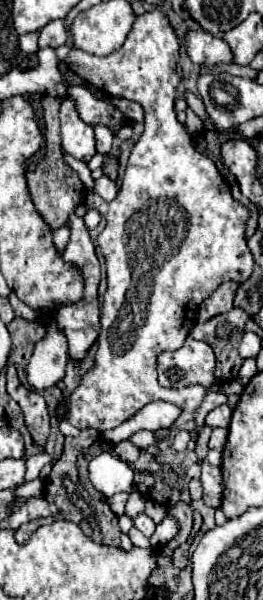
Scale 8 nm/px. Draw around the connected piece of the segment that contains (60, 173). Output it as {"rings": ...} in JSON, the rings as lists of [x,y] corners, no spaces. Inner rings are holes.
{"rings":[[[43,97],[41,107],[43,107],[43,119],[45,119],[45,143],[47,143],[47,149],[45,149],[45,159],[33,171],[27,173],[27,185],[29,185],[31,199],[35,203],[35,209],[41,213],[41,217],[47,221],[47,225],[51,229],[59,229],[61,225],[67,223],[67,217],[75,211],[75,207],[85,201],[87,189],[81,183],[79,175],[63,159],[61,135],[59,135],[61,99],[59,97]]]}

